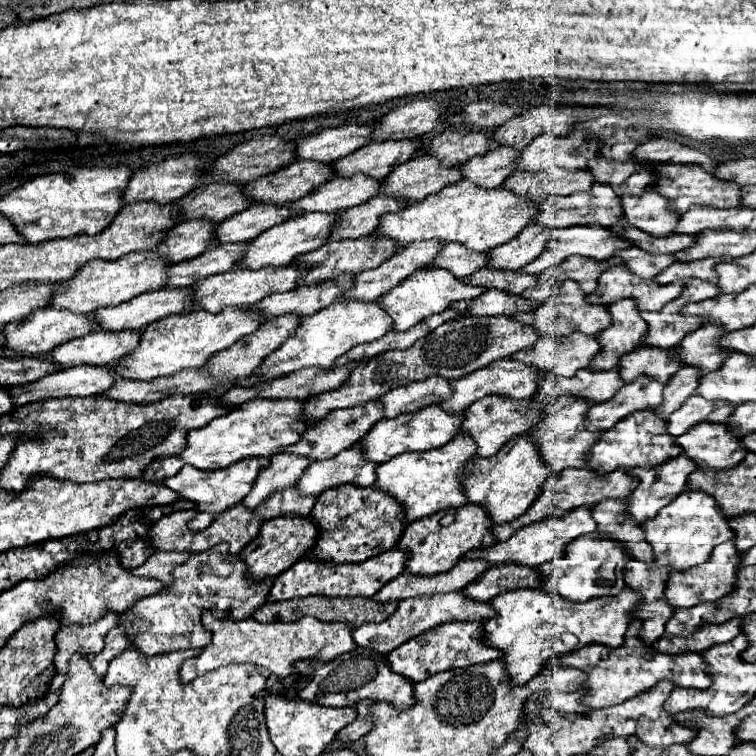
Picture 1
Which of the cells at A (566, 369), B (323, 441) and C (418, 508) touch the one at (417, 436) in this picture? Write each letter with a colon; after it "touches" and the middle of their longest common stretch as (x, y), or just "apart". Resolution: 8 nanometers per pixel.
A: apart
B: touches (369, 430)
C: touches (420, 451)

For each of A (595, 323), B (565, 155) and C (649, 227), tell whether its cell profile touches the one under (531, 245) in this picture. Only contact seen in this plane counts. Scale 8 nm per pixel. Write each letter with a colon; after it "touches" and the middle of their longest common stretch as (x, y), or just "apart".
A: apart
B: apart
C: apart

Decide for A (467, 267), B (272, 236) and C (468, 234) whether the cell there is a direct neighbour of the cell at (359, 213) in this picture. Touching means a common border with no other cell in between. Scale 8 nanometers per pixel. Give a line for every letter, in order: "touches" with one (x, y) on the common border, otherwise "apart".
A: apart
B: touches (332, 227)
C: touches (382, 215)

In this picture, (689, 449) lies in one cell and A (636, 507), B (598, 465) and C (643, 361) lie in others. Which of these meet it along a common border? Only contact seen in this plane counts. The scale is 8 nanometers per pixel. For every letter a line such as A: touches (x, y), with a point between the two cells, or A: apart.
A: touches (690, 460)
B: touches (678, 446)
C: apart

